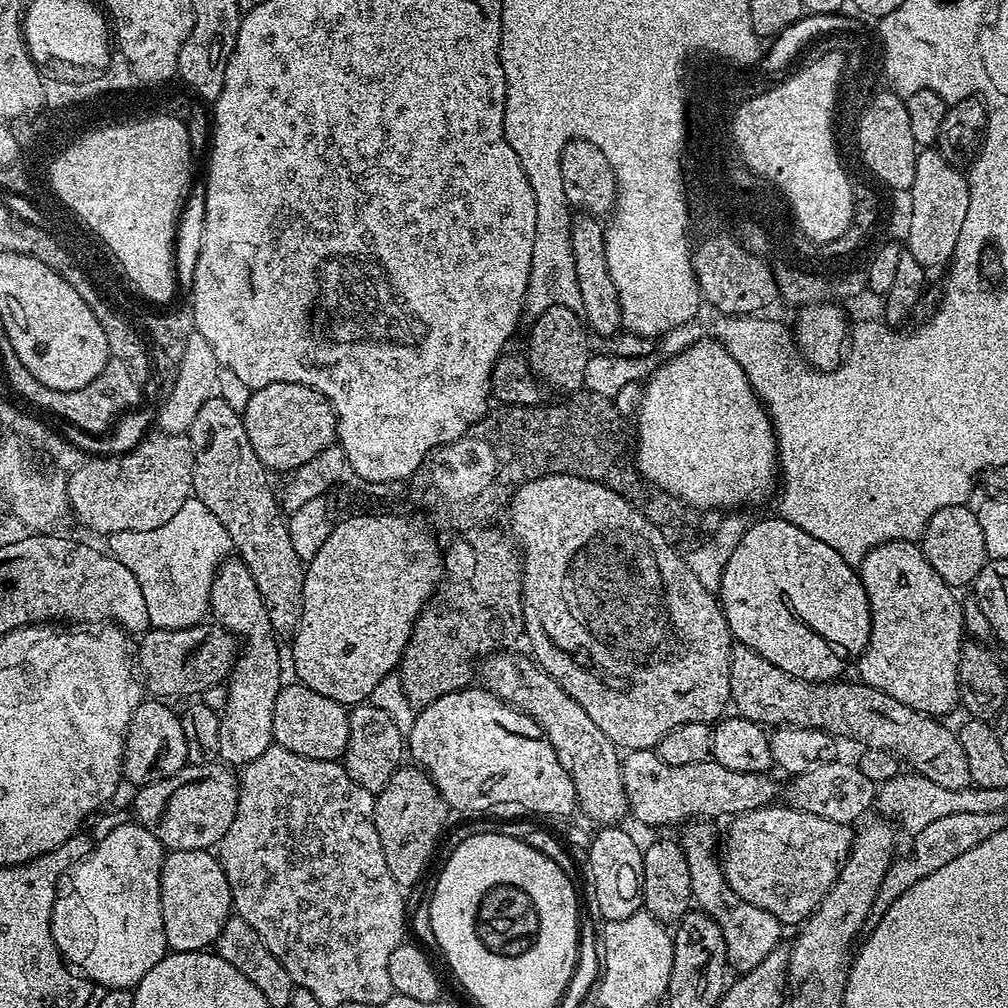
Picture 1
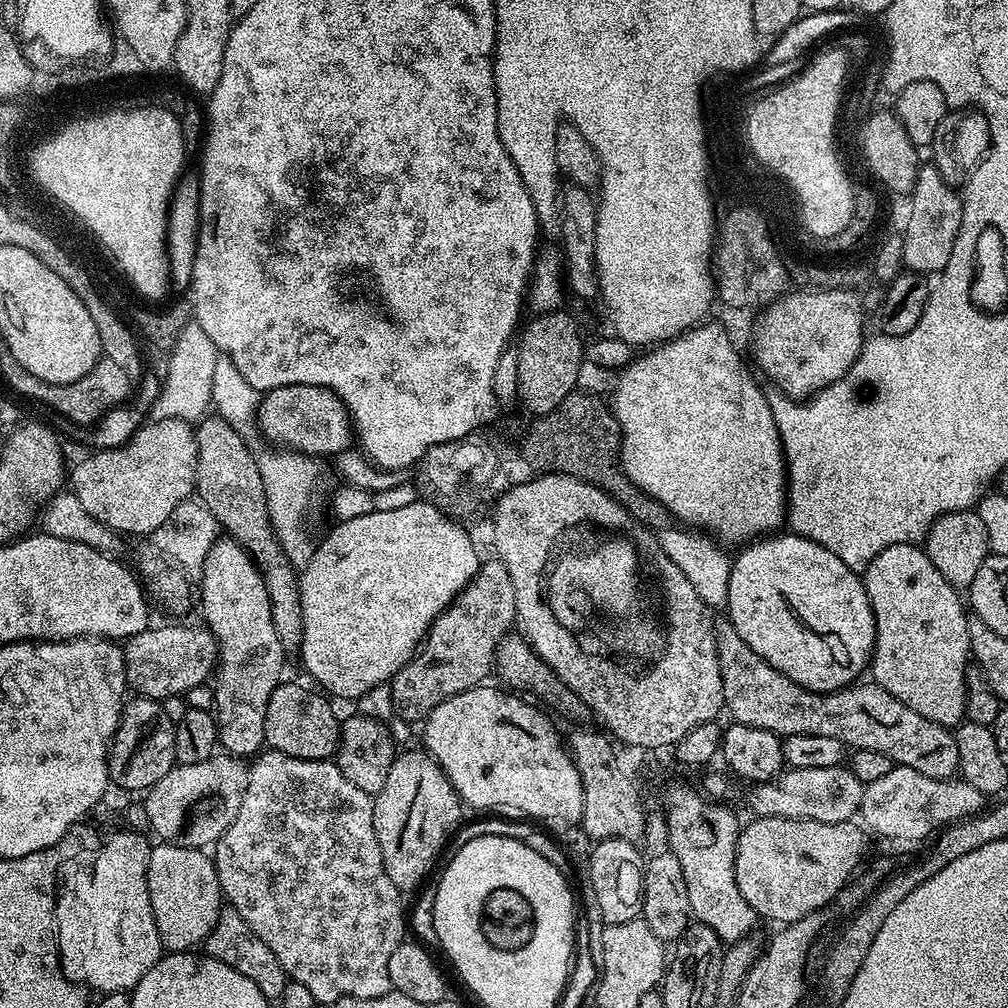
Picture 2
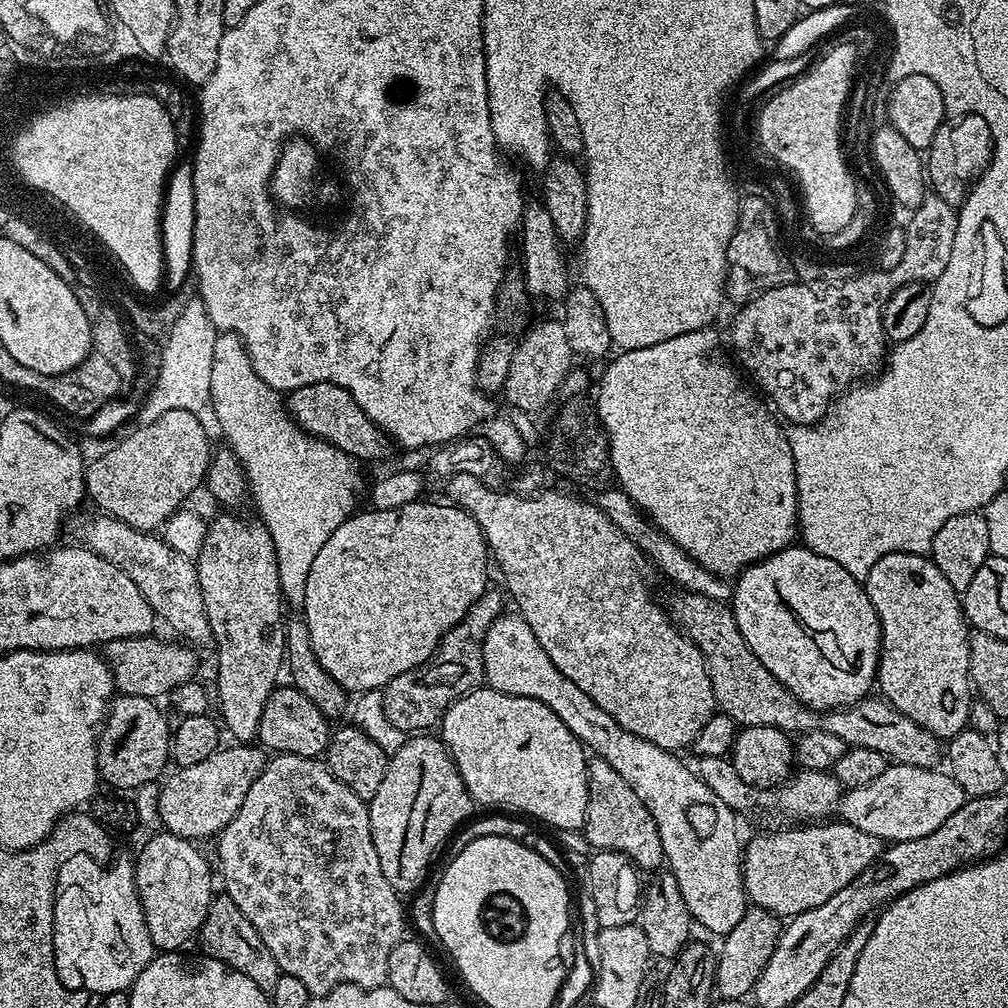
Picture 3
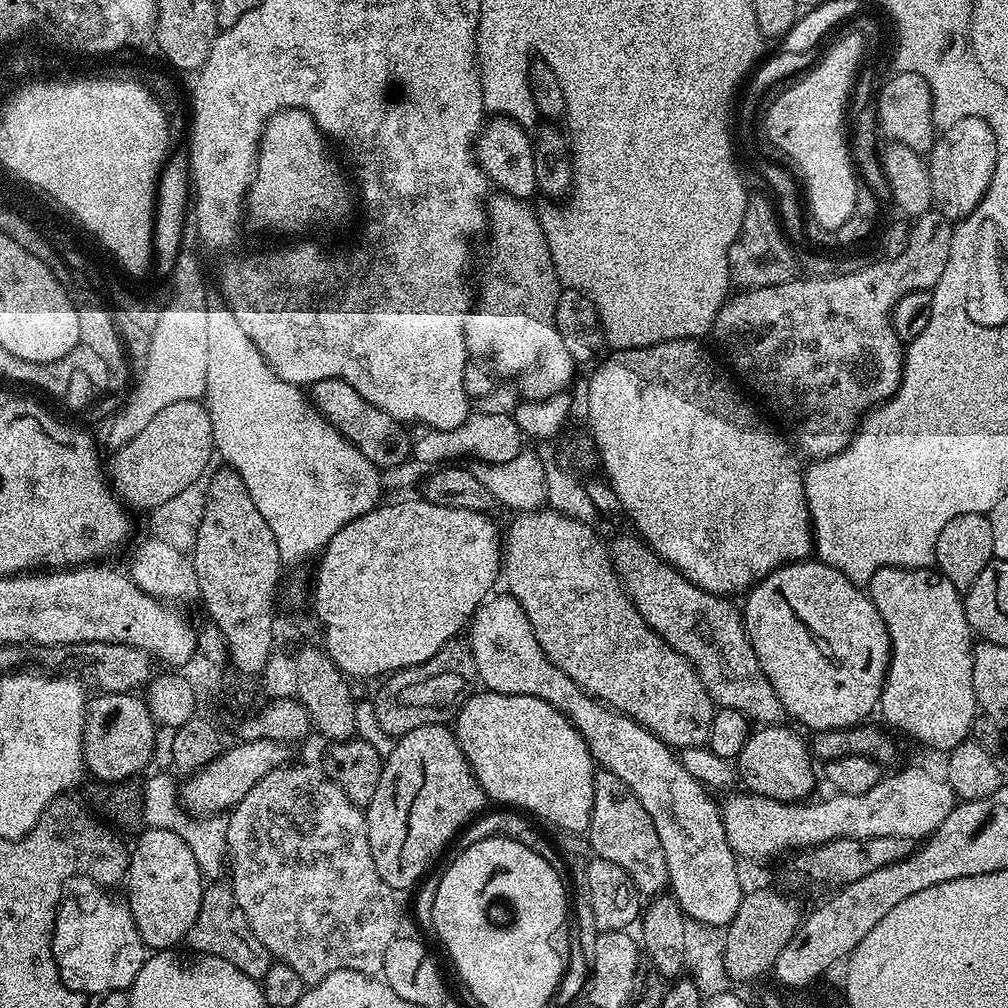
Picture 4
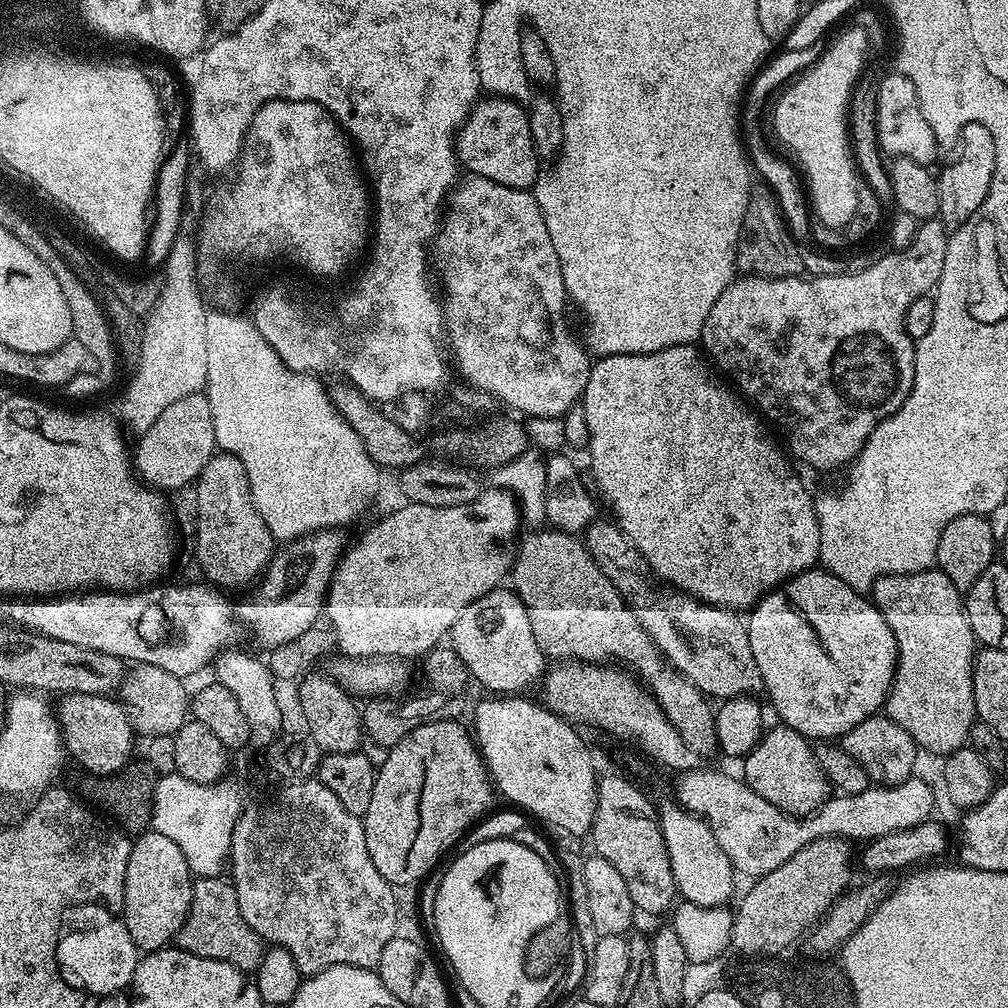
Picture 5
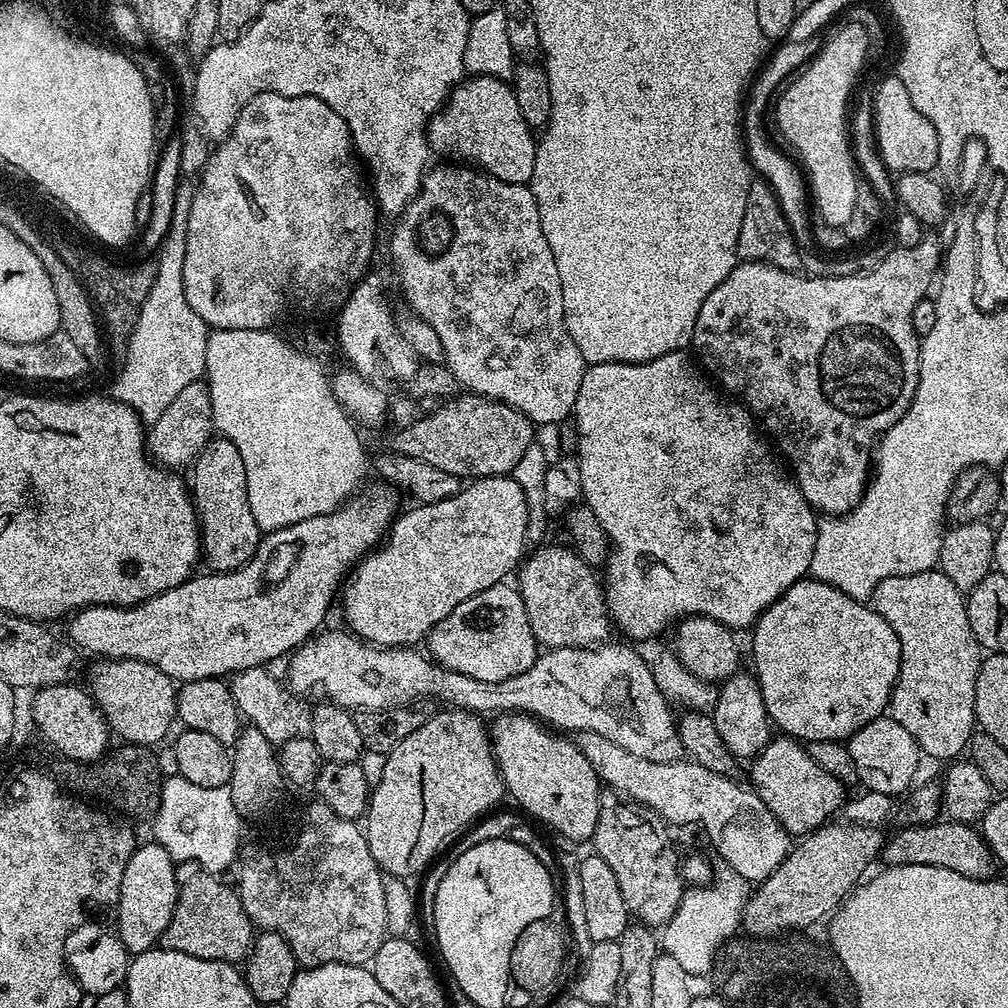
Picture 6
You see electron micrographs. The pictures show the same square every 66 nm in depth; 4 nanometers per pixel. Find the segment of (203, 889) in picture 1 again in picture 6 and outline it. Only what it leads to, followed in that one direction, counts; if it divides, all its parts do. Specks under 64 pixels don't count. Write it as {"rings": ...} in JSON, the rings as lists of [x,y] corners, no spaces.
{"rings":[[[155,842],[141,843],[126,862],[126,874],[122,874],[122,890],[114,909],[114,931],[126,946],[129,954],[145,952],[160,944],[160,935],[170,926],[181,881],[176,880],[177,865],[170,854]]]}

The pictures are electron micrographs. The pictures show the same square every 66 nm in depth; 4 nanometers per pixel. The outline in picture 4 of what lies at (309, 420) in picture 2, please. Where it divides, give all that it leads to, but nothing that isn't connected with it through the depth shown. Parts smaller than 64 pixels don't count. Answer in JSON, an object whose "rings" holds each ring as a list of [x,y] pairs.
{"rings":[[[342,378],[319,380],[311,385],[310,400],[321,416],[336,427],[379,470],[396,467],[409,459],[409,429],[399,420],[390,418],[390,414],[366,402],[366,398],[362,398],[362,394],[358,394],[358,390],[350,386],[350,382],[342,382]]]}

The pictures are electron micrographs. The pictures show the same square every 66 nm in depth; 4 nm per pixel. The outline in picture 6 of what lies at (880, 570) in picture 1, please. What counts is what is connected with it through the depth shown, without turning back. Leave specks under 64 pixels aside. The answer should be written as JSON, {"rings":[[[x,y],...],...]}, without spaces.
{"rings":[[[933,570],[930,572],[919,572],[918,574],[895,576],[894,578],[882,578],[882,582],[878,582],[878,586],[874,590],[870,604],[871,607],[876,609],[879,616],[891,626],[894,634],[898,634],[898,642],[900,643],[900,673],[896,679],[896,687],[890,701],[890,715],[892,719],[898,721],[902,726],[906,726],[906,730],[910,730],[914,742],[919,746],[921,753],[925,757],[933,756],[936,760],[944,760],[943,762],[955,761],[967,749],[968,741],[972,739],[973,731],[977,727],[976,711],[974,710],[974,686],[976,685],[976,675],[980,669],[982,659],[982,649],[976,643],[974,634],[970,630],[970,618],[968,617],[965,593],[960,592],[958,586],[954,586],[954,582],[950,582],[950,578],[946,578],[944,572]]]}

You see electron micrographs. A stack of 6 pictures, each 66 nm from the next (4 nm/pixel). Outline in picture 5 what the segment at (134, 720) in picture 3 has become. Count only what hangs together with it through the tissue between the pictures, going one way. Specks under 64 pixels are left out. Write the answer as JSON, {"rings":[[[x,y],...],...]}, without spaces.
{"rings":[[[69,692],[61,700],[64,701],[60,708],[58,704],[58,719],[67,755],[71,759],[73,756],[84,767],[81,769],[85,773],[101,778],[112,776],[128,767],[133,759],[132,747],[138,741],[138,733],[127,707],[111,695],[95,696]]]}

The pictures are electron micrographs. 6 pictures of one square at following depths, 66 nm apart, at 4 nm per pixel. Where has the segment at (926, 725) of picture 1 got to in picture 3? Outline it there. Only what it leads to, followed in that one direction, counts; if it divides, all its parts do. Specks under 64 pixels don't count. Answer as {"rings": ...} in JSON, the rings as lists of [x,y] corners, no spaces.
{"rings":[[[684,592],[672,600],[671,615],[684,635],[698,646],[710,674],[710,686],[714,686],[716,707],[738,726],[774,726],[789,734],[812,732],[815,728],[838,734],[846,746],[878,750],[897,764],[909,764],[919,768],[936,768],[942,760],[942,741],[930,730],[918,726],[906,714],[902,714],[883,698],[865,698],[849,708],[835,708],[819,716],[813,708],[801,704],[746,646],[746,638],[738,630],[731,607],[723,600],[711,600],[702,594]]]}

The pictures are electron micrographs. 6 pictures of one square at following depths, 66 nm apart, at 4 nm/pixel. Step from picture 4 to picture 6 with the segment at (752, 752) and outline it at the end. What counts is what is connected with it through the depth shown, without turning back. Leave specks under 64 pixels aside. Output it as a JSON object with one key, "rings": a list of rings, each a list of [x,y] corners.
{"rings":[[[783,734],[769,739],[768,745],[760,751],[760,755],[751,761],[752,791],[766,802],[766,810],[778,818],[789,836],[803,838],[809,832],[816,831],[823,824],[829,823],[832,816],[841,811],[846,803],[844,796],[845,781],[831,776],[814,758],[810,758],[807,747],[801,741]]]}

